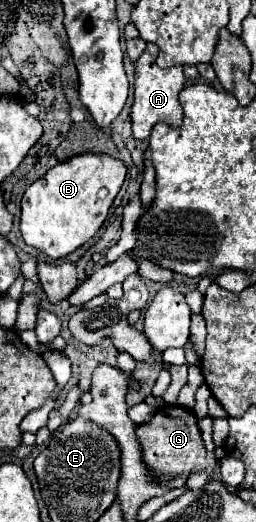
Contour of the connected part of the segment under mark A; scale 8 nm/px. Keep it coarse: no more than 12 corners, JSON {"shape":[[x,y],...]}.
{"shape":[[147,44],[135,64],[133,136],[179,126],[183,66],[159,68]]}

